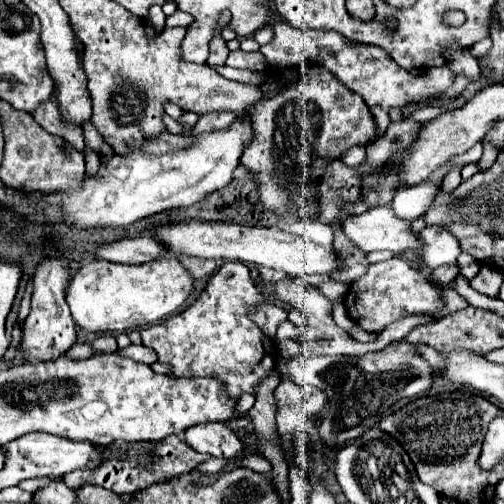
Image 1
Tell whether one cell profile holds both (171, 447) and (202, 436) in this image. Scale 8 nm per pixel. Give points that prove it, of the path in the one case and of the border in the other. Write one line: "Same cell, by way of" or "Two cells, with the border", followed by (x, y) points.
Two cells, with the border (181, 435), (181, 439), (184, 439), (192, 448), (194, 448), (195, 451), (201, 452), (203, 453), (203, 455), (211, 455), (211, 457)

